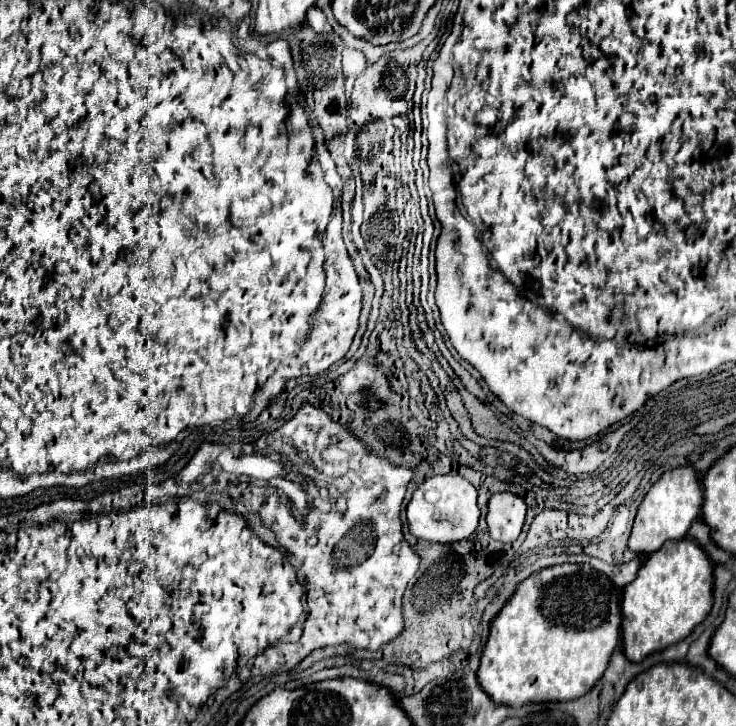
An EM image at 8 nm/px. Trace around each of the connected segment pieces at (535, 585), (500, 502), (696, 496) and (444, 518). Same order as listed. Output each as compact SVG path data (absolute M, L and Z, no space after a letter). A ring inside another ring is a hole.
M557 564L543 568L517 584L513 596L491 622L491 632L481 654L477 680L481 688L507 706L523 706L529 702L575 700L587 694L603 676L609 656L621 638L619 588L601 572L587 564Z
M497 492L487 502L489 532L499 542L515 542L525 522L525 500L513 492Z
M679 466L665 472L639 504L635 524L629 536L629 550L633 550L635 554L651 554L659 550L667 540L681 540L691 528L691 524L699 518L701 502L703 492L693 468Z
M439 474L427 478L413 494L407 504L409 528L417 538L433 542L459 542L467 540L479 522L477 490L475 486L459 474Z

